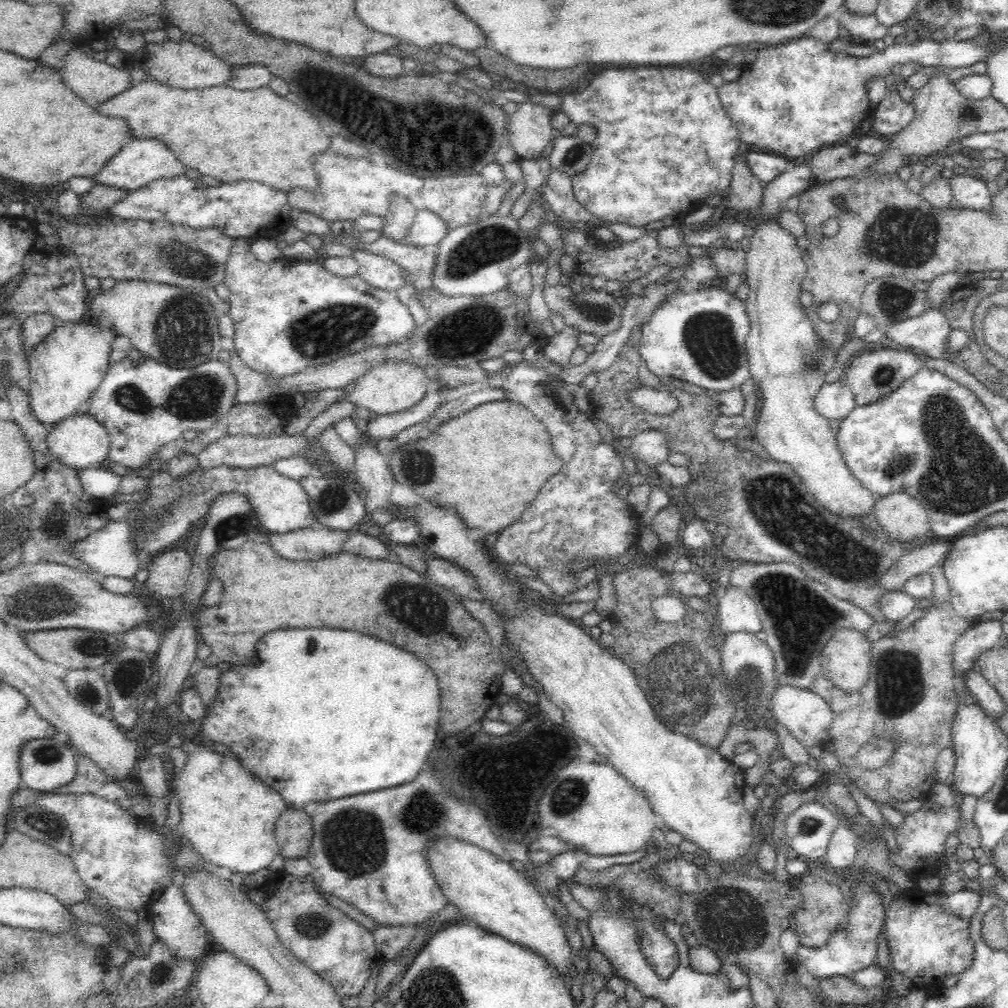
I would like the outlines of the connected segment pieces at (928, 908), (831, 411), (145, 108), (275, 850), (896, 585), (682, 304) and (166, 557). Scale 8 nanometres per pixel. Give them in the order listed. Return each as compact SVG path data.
M908 900L904 906L900 902L887 902L885 910L885 933L890 949L892 967L910 980L937 977L943 979L949 974L958 974L973 960L974 944L970 938L969 920L961 920L952 914L944 914L936 904L926 904L920 900Z
M843 379L820 388L815 404L815 410L828 421L844 420L857 406L850 385Z
M148 78L104 100L96 110L104 116L124 119L128 123L131 138L156 139L164 143L186 168L196 168L203 176L225 183L254 180L285 193L298 187L308 192L316 192L318 179L316 172L312 170L310 156L328 150L330 144L330 136L322 132L318 120L310 112L296 108L296 104L288 102L282 96L276 96L269 86L244 92L234 90L228 84L200 90L184 90Z
M172 733L168 744L179 746L187 752L186 764L174 788L179 801L181 833L197 856L210 864L230 868L234 873L248 874L267 869L272 860L281 854L275 837L275 826L279 816L287 809L282 795L264 782L256 780L234 756L213 752L202 743L186 740L182 733Z
M937 540L930 546L906 552L879 578L879 584L888 590L902 591L910 578L942 565L950 552L950 545L950 542Z
M722 283L692 292L684 292L682 289L668 295L666 300L656 307L650 320L641 326L642 337L637 351L648 370L658 378L677 378L709 391L729 391L742 386L750 376L745 349L750 321L746 315L745 302L740 301L736 294L728 294Z
M184 550L158 554L147 565L148 577L144 584L158 598L177 601L186 592L191 566L191 555Z

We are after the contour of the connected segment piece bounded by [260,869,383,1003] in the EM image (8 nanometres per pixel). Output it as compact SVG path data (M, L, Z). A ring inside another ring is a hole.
M284 869L272 874L262 890L266 893L266 902L260 908L272 923L282 945L316 974L323 976L338 996L350 1003L355 1002L383 960L377 952L372 933L348 918L342 910L328 904L318 894L311 875L293 878Z

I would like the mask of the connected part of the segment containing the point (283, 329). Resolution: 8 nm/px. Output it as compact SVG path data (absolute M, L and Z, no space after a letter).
M245 237L233 239L233 247L231 250L230 258L226 265L225 282L229 288L229 317L233 322L234 336L233 336L233 349L234 353L242 359L242 364L248 366L256 372L262 373L270 377L287 377L302 372L305 368L312 365L323 365L331 363L333 360L338 360L346 355L351 355L359 350L364 350L374 346L382 346L390 343L400 341L408 337L414 332L414 320L408 307L404 305L396 293L393 291L387 291L384 289L377 289L370 284L366 283L360 275L354 275L352 277L338 277L326 270L321 260L315 259L303 259L294 260L288 257L282 256L271 263L262 263L251 251L251 242L247 242Z

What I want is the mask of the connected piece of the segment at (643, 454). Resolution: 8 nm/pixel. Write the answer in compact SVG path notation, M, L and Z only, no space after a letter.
M657 429L640 432L638 436L634 436L632 445L627 450L630 456L635 460L639 459L648 467L666 463L671 452L672 445L668 436Z

